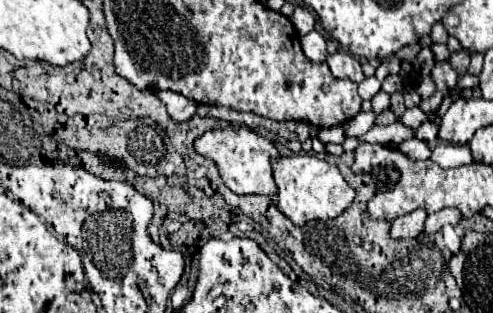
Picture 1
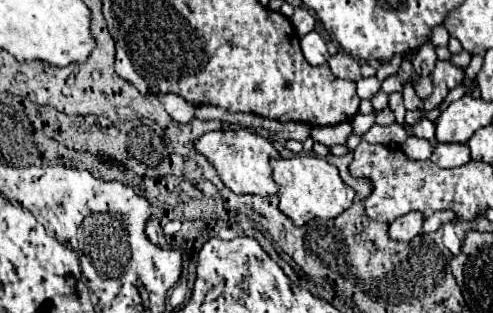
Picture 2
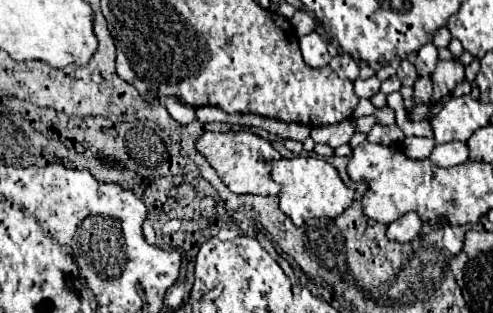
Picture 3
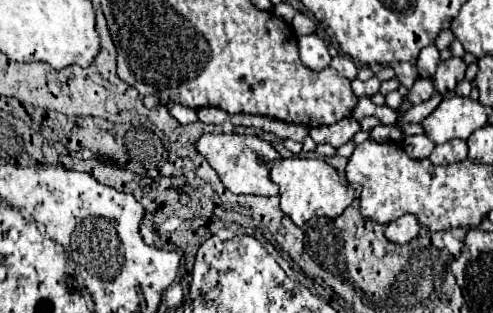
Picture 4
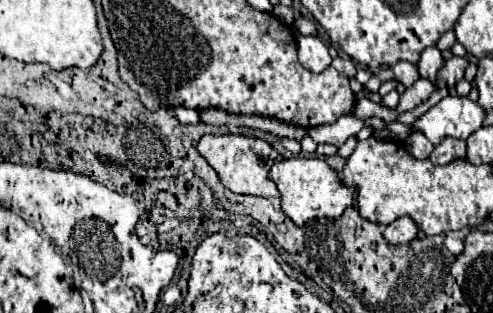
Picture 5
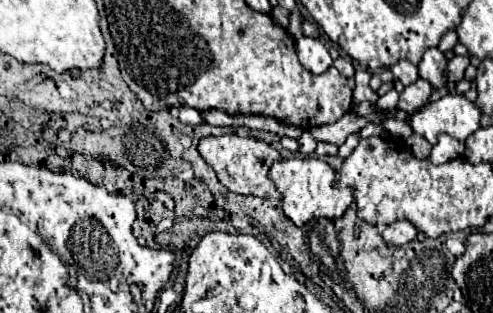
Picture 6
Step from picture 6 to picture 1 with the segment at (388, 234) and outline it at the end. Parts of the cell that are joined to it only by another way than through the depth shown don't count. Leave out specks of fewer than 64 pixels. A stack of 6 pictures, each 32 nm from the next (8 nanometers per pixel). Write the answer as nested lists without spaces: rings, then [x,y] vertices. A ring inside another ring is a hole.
[[[416,210],[412,214],[406,214],[406,216],[400,216],[392,222],[392,236],[394,238],[402,238],[402,240],[408,240],[408,238],[416,238],[418,234],[424,232],[424,222],[426,222],[426,210]]]

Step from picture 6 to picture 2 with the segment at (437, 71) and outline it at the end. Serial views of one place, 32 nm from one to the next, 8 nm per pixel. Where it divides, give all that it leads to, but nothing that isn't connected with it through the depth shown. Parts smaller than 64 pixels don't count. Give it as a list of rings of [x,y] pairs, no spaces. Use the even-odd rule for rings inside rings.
[[[430,42],[424,44],[424,46],[420,46],[420,50],[416,52],[412,64],[414,64],[416,74],[420,74],[420,76],[430,76],[430,72],[434,70],[434,64],[436,64],[434,46],[432,46]]]

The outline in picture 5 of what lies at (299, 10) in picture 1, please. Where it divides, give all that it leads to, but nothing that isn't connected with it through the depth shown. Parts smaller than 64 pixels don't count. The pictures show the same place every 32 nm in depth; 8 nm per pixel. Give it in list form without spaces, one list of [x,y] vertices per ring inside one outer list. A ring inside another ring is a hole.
[[[302,14],[296,16],[296,20],[294,20],[294,28],[296,28],[300,34],[304,34],[304,36],[308,36],[308,34],[316,34],[316,24],[310,22],[308,18],[304,18]]]

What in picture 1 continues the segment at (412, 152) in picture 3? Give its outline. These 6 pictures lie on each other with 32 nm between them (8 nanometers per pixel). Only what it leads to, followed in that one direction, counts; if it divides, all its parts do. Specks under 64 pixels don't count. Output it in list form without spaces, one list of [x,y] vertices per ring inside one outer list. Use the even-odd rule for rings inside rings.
[[[412,138],[412,140],[406,140],[402,142],[400,146],[397,146],[396,150],[400,150],[402,154],[406,154],[408,158],[412,160],[428,160],[430,158],[430,148],[424,140],[418,140],[418,138]]]

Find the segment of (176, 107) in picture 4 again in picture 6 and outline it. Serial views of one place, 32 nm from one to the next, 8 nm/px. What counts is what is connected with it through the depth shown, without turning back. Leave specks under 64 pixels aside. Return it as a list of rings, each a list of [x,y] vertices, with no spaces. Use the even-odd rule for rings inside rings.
[[[180,108],[178,118],[180,118],[182,124],[202,124],[204,122],[202,114],[198,110],[194,110],[194,108]]]

